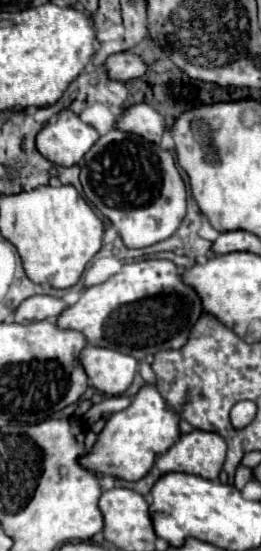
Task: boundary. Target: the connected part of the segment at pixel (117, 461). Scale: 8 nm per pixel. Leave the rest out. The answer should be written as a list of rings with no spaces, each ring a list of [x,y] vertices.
[[[144,385],[128,409],[114,413],[106,421],[106,427],[98,435],[94,449],[84,455],[84,467],[96,471],[98,475],[114,475],[126,481],[138,481],[154,467],[156,457],[168,451],[178,437],[178,413],[168,407],[154,385]]]

